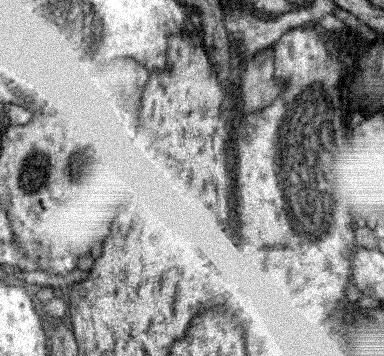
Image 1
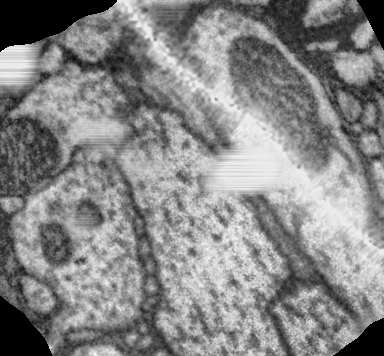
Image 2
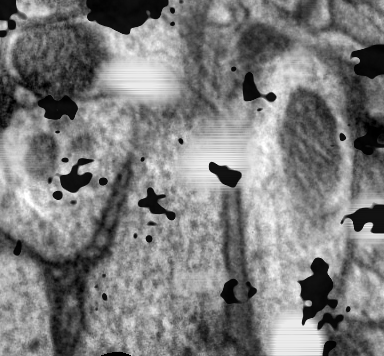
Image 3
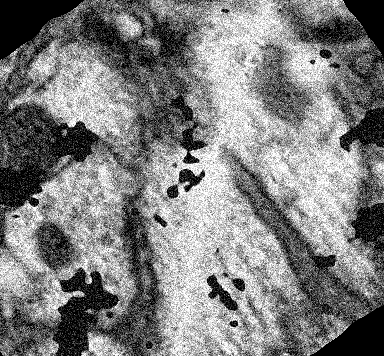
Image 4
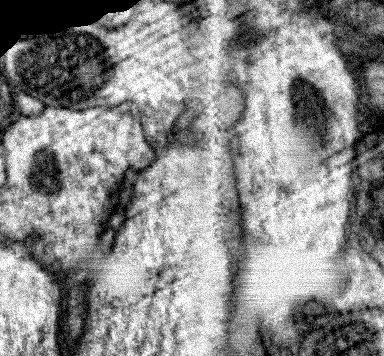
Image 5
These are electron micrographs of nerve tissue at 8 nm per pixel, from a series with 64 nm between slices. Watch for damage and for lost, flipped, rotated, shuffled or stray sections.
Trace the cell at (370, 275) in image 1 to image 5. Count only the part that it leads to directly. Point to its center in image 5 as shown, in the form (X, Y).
(354, 281)

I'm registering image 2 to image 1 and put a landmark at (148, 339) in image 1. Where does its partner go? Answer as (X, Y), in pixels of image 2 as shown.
(243, 314)

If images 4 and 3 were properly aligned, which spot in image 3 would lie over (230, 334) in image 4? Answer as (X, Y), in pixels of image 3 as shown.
(141, 337)

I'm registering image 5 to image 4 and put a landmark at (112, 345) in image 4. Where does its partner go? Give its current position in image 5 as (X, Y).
(43, 285)

